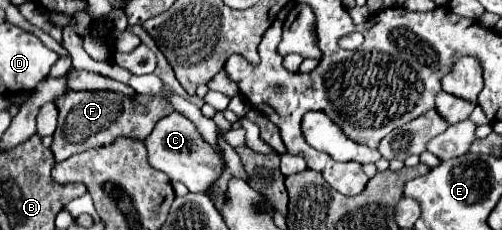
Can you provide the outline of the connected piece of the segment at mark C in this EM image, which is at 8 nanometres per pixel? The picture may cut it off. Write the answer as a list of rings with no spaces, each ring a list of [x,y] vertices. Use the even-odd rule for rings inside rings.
[[[176,111],[166,115],[164,119],[160,119],[156,123],[154,131],[148,135],[148,139],[144,139],[144,145],[146,145],[146,151],[148,151],[150,165],[158,171],[164,171],[170,177],[172,183],[174,181],[184,183],[192,193],[206,191],[210,187],[210,183],[214,183],[222,173],[220,157],[202,139],[196,125]]]

